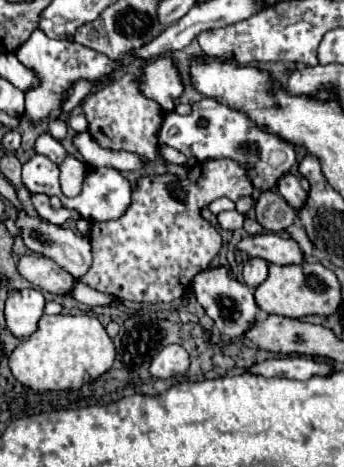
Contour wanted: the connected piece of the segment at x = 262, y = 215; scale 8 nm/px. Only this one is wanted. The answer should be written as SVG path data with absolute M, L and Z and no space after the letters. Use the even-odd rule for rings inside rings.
M263 192L255 200L255 214L257 222L269 232L281 232L295 222L293 208L277 192Z

